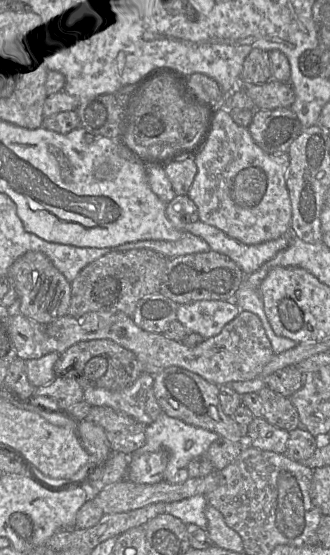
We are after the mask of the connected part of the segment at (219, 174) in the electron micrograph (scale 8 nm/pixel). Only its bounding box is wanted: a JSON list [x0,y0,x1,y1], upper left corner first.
[188,107,292,245]

